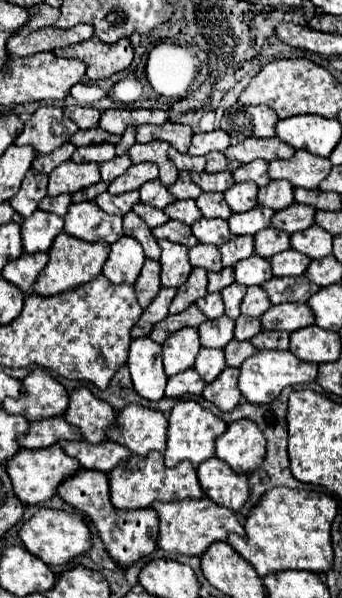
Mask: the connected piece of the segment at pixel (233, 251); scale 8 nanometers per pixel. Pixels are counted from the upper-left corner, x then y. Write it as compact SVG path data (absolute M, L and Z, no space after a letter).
M243 235L243 237L231 237L223 247L221 247L221 257L223 257L223 267L231 267L241 259L247 259L255 253L253 247L253 237Z

